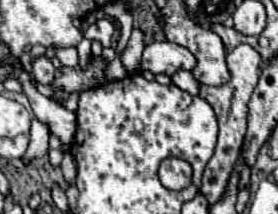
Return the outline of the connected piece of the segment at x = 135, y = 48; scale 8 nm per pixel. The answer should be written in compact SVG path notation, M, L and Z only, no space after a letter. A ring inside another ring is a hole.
M133 29L133 33L131 33L131 39L129 39L129 43L127 43L127 47L125 47L125 51L123 51L123 55L121 55L121 63L125 65L125 69L127 69L127 73L129 75L137 75L137 73L141 73L139 69L141 69L141 49L143 49L145 45L143 45L143 35L141 35L141 31L139 29Z

